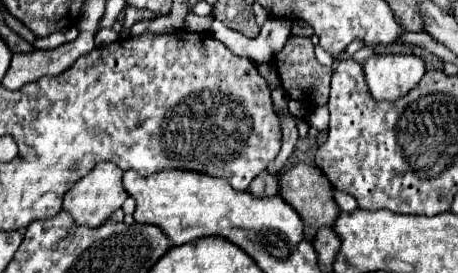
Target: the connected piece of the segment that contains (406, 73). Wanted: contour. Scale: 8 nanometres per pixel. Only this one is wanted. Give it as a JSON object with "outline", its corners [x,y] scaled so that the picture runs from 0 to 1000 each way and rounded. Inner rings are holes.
{"outline":[[[810,201],[797,238],[797,297],[819,370],[867,370],[928,275],[928,231],[910,201]]]}

